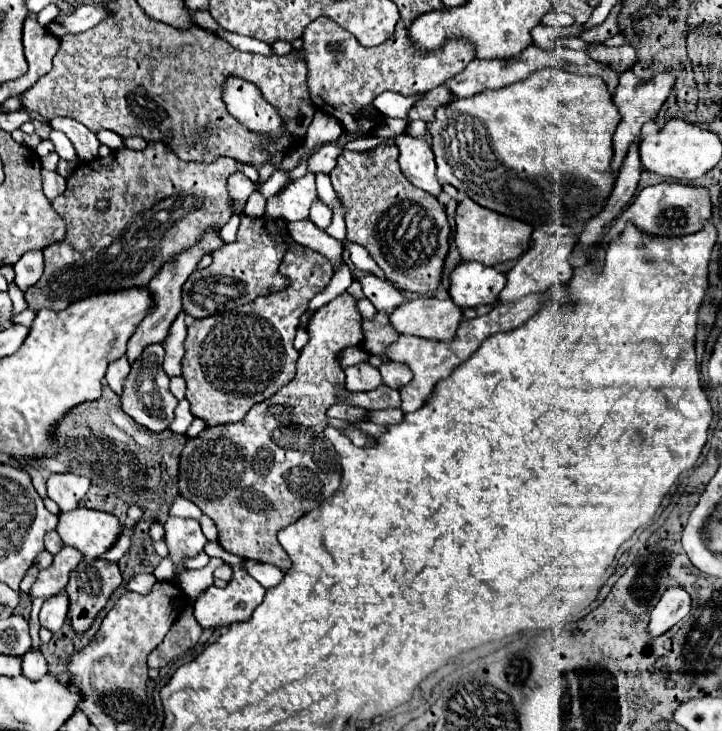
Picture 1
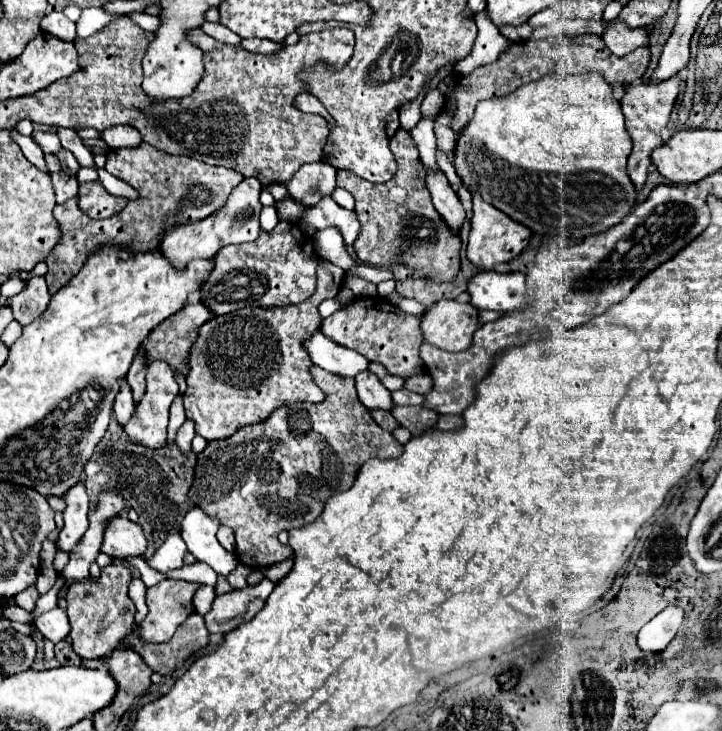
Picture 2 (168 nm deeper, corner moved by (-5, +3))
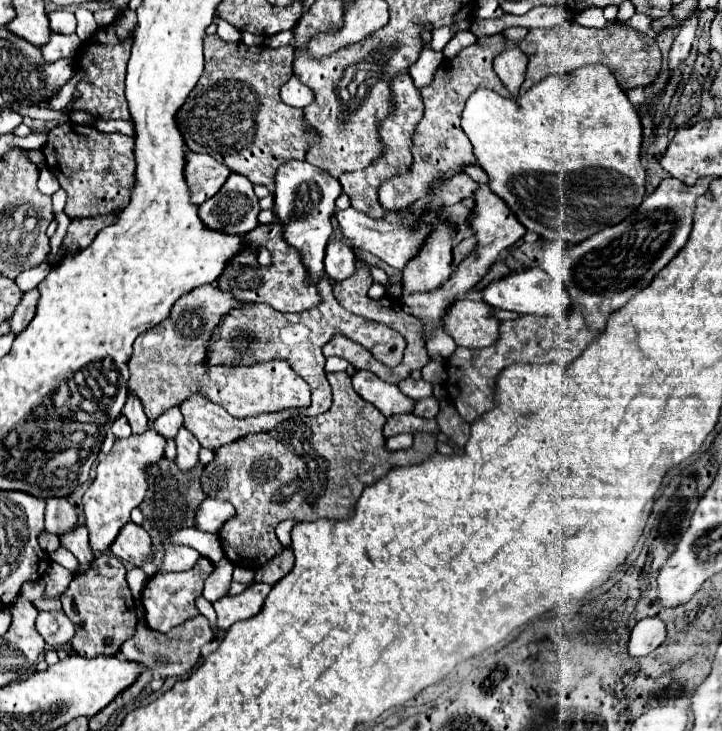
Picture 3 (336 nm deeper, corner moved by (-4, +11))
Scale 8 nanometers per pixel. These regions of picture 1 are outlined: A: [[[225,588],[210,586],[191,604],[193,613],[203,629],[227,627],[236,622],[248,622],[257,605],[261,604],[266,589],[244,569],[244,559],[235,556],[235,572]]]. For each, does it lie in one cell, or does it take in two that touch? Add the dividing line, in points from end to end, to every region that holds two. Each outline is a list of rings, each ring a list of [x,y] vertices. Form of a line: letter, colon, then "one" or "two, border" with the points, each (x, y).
A: one

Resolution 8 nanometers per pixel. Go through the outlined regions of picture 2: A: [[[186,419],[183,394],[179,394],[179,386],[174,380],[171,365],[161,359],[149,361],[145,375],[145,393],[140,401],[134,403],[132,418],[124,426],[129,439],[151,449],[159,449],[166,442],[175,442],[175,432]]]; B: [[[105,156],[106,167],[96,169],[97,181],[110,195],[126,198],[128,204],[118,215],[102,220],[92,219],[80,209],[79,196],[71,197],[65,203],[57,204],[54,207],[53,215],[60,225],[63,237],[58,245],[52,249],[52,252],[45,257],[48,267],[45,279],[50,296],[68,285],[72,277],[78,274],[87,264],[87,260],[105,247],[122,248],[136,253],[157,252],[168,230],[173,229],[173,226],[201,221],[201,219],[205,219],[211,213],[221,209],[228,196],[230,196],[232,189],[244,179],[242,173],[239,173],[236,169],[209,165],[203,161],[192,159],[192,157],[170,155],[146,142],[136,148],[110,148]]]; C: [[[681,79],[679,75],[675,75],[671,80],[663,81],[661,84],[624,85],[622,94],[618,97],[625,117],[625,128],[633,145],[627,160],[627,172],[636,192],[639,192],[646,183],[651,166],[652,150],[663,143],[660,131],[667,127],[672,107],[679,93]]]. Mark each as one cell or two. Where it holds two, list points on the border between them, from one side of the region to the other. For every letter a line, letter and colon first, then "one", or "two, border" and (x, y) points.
A: two, border (179, 394), (172, 400), (168, 409), (167, 441)
B: two, border (105, 167), (111, 174), (127, 182), (138, 193), (136, 198), (128, 200)
C: one

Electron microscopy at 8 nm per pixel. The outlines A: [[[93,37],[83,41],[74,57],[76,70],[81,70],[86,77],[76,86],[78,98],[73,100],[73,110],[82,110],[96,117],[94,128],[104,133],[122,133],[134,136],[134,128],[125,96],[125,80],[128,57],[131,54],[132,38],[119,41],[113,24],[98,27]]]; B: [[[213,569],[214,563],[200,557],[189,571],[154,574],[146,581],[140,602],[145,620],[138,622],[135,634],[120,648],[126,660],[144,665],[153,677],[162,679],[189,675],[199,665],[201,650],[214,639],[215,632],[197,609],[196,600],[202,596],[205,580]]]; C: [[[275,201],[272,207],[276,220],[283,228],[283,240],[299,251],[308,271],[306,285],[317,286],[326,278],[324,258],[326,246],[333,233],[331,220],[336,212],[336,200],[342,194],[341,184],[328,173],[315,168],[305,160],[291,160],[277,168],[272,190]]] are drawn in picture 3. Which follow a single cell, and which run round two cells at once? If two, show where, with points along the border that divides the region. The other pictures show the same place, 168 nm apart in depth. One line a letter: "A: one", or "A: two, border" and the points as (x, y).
A: two, border (96, 119), (121, 118), (129, 120)
B: two, border (199, 613), (197, 616), (187, 619), (165, 632), (154, 630), (145, 621)
C: one

